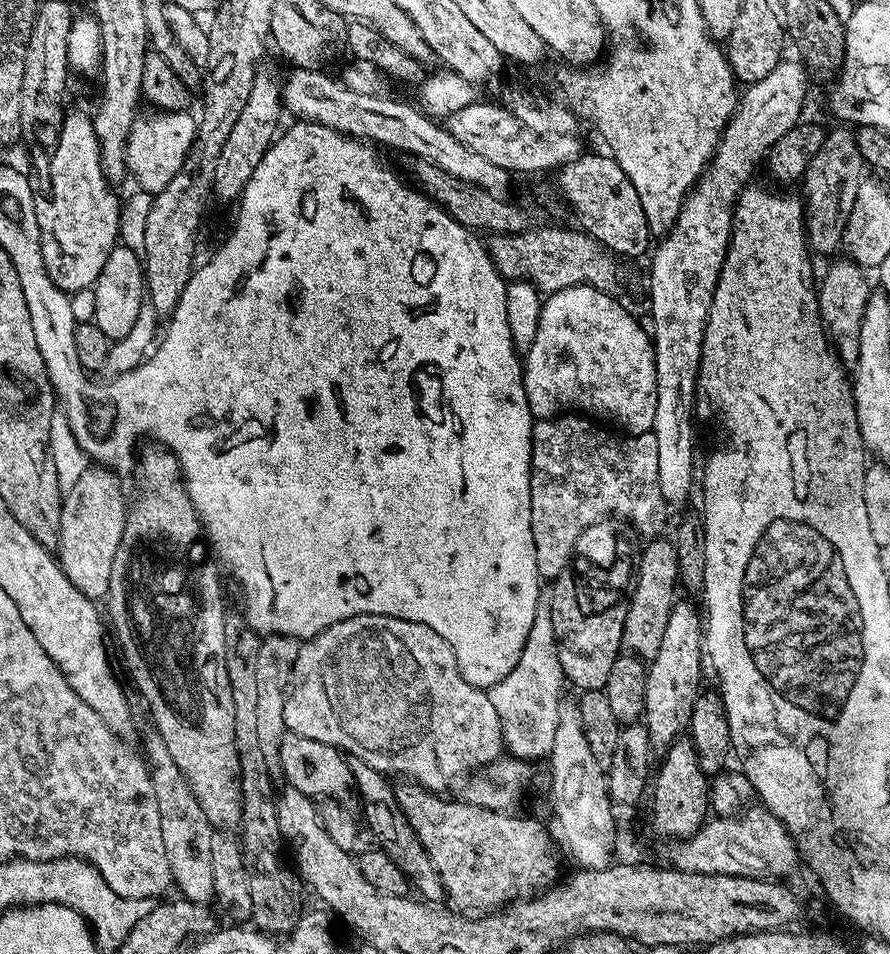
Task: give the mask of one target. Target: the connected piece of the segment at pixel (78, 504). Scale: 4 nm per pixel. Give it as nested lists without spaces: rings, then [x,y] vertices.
[[[89,466],[78,479],[77,485],[63,497],[60,506],[58,561],[61,570],[82,594],[95,602],[108,595],[110,570],[114,570],[114,554],[118,554],[118,546],[122,542],[126,515],[126,503],[120,497],[120,486],[112,476],[115,475],[103,466]]]

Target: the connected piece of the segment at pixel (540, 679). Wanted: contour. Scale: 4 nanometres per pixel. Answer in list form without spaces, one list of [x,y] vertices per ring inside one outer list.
[[[544,590],[539,596],[534,625],[527,635],[518,665],[502,682],[487,691],[498,713],[504,747],[511,757],[523,760],[551,757],[565,686],[564,671],[558,662],[557,639],[554,638],[552,595]]]

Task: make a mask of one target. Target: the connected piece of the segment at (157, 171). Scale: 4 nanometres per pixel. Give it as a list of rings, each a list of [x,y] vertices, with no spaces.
[[[160,110],[152,114],[156,116],[141,115],[134,122],[126,146],[126,158],[131,179],[133,176],[143,191],[153,194],[161,192],[166,182],[170,182],[170,178],[174,178],[174,174],[182,170],[182,164],[192,149],[198,123],[197,117],[190,113],[188,110]]]

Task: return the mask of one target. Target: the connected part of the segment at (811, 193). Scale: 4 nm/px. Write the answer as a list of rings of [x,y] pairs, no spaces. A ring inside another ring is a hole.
[[[843,127],[833,132],[831,129],[825,135],[822,150],[818,150],[814,162],[810,162],[802,181],[808,242],[813,253],[821,252],[827,258],[835,257],[841,251],[846,218],[850,218],[850,210],[854,210],[854,198],[858,198],[858,186],[866,172],[855,131],[851,127]]]

